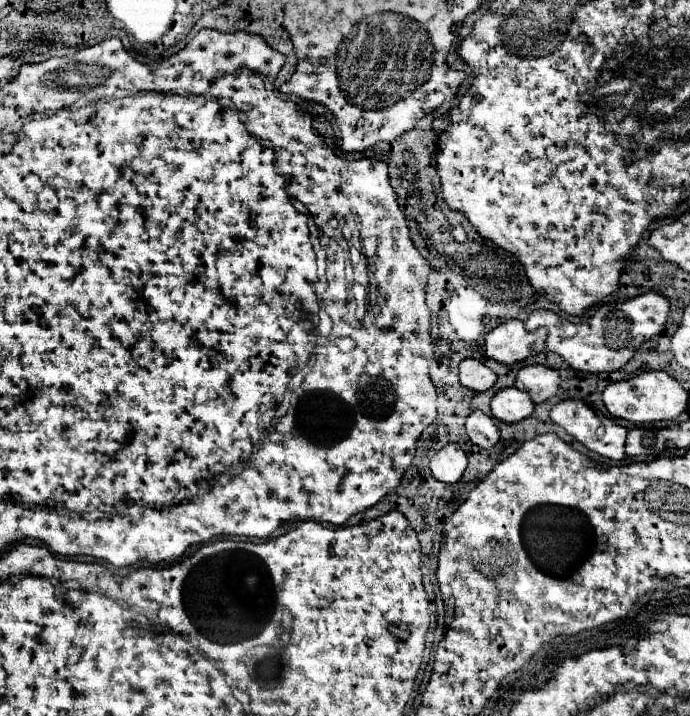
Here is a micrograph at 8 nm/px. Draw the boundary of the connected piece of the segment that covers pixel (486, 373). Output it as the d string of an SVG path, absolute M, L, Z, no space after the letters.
M467 358L459 366L459 378L465 388L471 388L475 392L485 392L495 384L497 374L491 368L487 368L483 362Z

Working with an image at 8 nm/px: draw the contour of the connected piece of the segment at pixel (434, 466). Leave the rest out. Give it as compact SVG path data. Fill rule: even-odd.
M447 444L431 458L429 468L439 482L455 484L461 480L467 468L467 456L459 444Z

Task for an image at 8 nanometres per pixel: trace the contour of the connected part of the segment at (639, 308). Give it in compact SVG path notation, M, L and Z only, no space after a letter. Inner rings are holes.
M647 292L631 300L605 304L597 310L593 318L585 318L579 324L561 320L553 312L537 310L529 316L525 328L529 332L537 328L547 328L545 348L549 352L559 354L563 360L567 360L567 364L573 370L599 374L599 372L621 370L631 360L641 342L649 340L651 336L657 336L663 330L667 316L669 316L669 300L657 292Z

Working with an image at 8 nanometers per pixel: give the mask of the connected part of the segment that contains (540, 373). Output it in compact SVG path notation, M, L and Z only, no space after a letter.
M535 364L535 366L523 366L517 374L517 382L515 386L519 390L527 390L531 394L531 400L535 404L541 404L549 398L553 398L559 390L559 372L549 368L549 366L541 366L541 364Z

